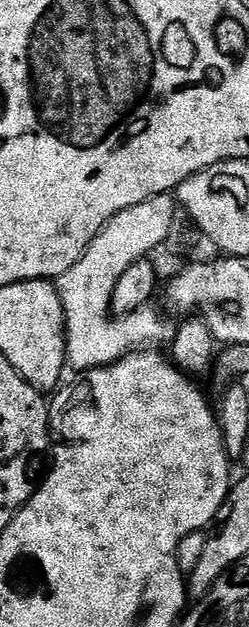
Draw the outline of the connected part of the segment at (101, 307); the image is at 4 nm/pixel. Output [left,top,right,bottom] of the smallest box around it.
[55,194,177,371]

